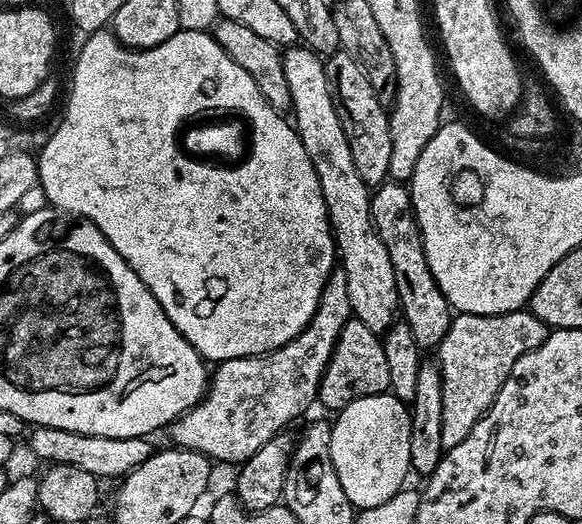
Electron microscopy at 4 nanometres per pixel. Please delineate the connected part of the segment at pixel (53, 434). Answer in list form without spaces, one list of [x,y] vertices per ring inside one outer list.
[[[37,426],[27,435],[28,446],[36,458],[41,458],[44,464],[70,464],[74,468],[82,468],[82,472],[90,472],[90,476],[107,480],[115,478],[120,480],[140,464],[147,460],[154,453],[154,446],[151,446],[147,437],[143,438],[107,438],[106,436],[86,436],[78,432],[66,432],[62,428],[50,428],[49,426]]]

